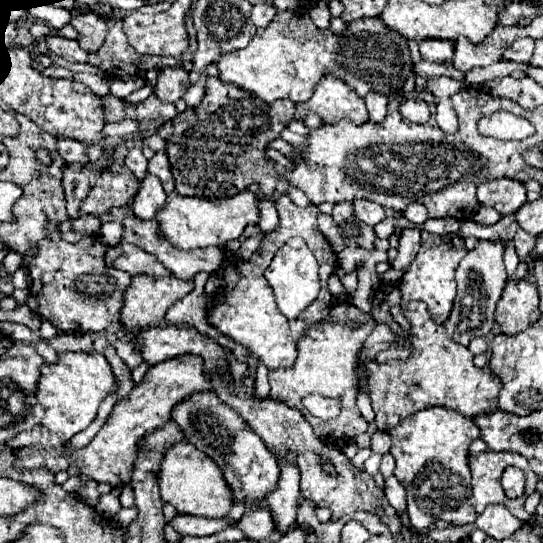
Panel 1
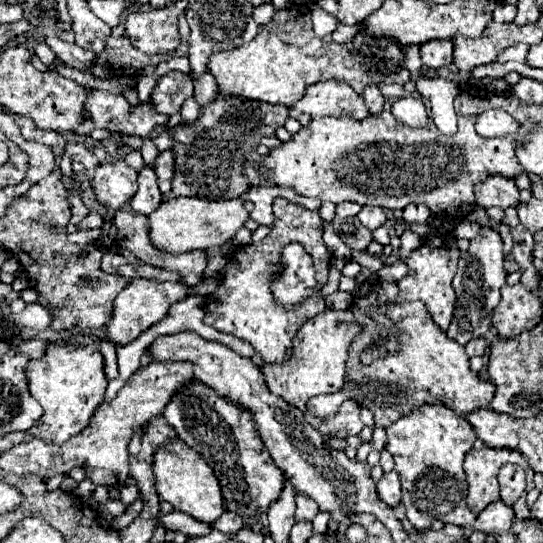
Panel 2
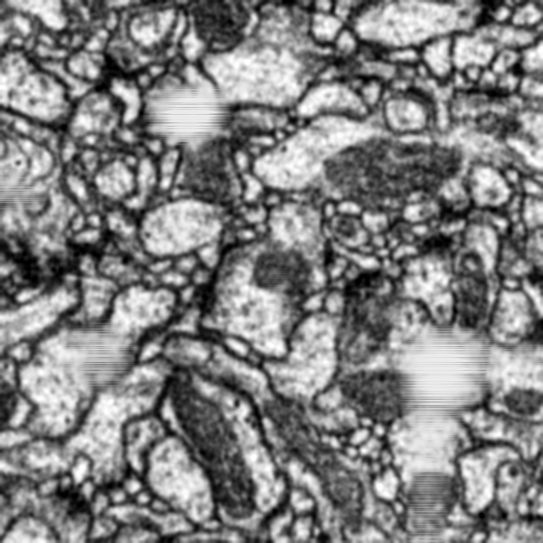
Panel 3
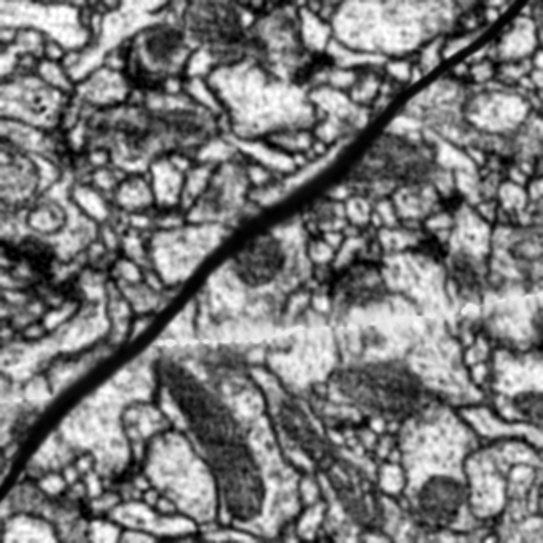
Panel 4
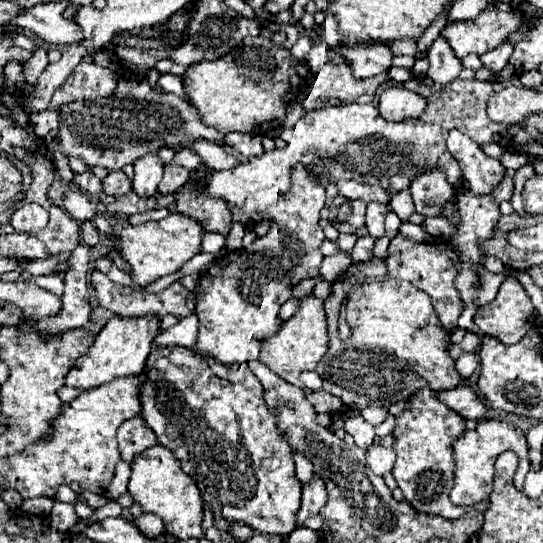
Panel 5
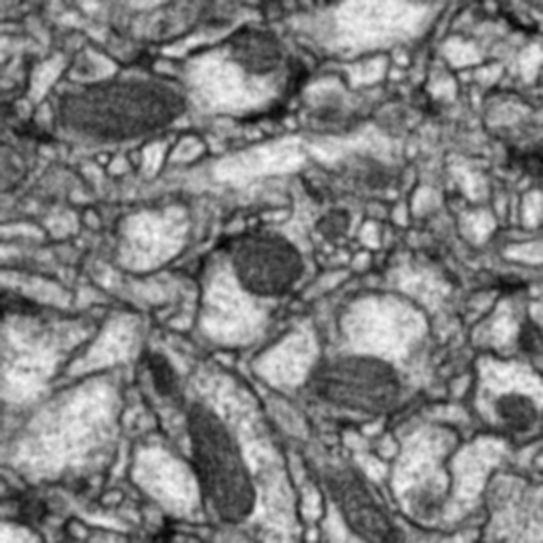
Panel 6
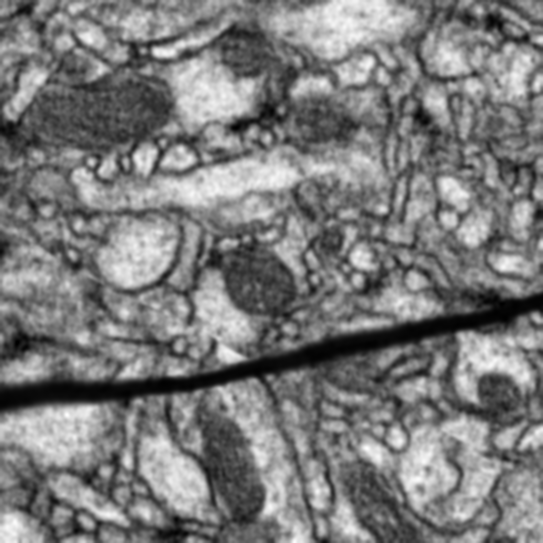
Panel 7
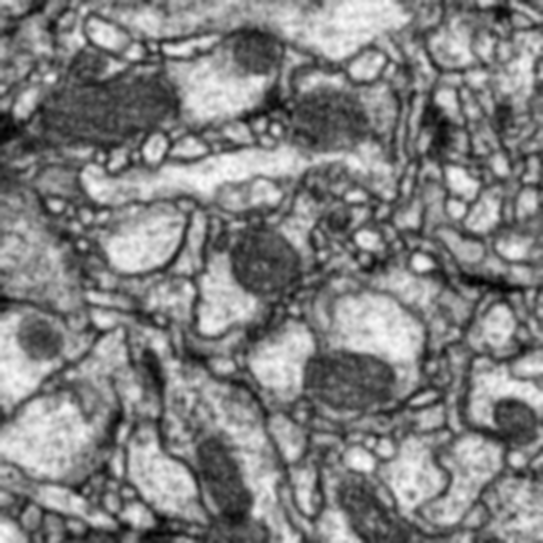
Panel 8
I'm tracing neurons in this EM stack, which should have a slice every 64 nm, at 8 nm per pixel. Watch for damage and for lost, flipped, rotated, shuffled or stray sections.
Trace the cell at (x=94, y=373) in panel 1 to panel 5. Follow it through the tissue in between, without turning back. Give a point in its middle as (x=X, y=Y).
(x=39, y=363)

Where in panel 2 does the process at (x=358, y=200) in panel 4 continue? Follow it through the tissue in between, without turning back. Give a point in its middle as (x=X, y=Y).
(x=373, y=217)

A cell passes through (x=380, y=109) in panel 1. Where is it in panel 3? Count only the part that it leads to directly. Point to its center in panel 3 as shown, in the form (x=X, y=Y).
(x=371, y=92)

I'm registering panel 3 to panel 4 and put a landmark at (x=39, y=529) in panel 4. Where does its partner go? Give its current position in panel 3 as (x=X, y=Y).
(x=33, y=533)

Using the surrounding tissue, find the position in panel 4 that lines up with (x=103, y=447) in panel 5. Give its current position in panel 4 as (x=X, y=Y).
(x=108, y=426)

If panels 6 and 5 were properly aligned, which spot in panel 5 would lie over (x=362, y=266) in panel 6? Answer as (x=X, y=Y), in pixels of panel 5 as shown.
(x=365, y=253)

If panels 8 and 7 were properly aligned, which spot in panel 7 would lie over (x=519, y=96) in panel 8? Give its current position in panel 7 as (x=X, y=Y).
(x=510, y=108)

